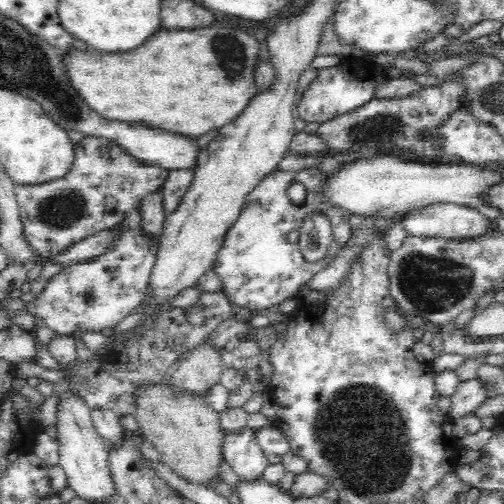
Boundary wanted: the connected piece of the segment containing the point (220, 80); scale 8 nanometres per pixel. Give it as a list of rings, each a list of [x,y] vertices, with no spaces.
[[[222,24],[199,27],[196,30],[159,30],[154,38],[144,42],[144,46],[140,46],[138,50],[132,50],[132,52],[124,52],[124,54],[94,54],[94,50],[92,52],[72,50],[64,58],[66,58],[66,66],[70,66],[70,82],[74,82],[74,90],[78,90],[78,94],[82,94],[82,98],[86,98],[86,102],[89,103],[94,112],[115,121],[144,122],[143,125],[146,127],[168,130],[174,134],[190,137],[192,140],[197,140],[200,136],[208,134],[210,130],[221,129],[222,126],[229,125],[241,115],[242,110],[249,105],[252,98],[260,93],[256,88],[256,82],[254,82],[258,61],[262,61],[260,60],[260,40],[252,38],[250,34],[246,34],[242,30],[234,30],[232,26],[222,26]]]

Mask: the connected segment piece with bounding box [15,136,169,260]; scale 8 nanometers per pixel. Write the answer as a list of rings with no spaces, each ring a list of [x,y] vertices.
[[[82,137],[81,141],[75,144],[75,154],[73,167],[57,181],[45,182],[44,185],[15,186],[25,238],[28,238],[29,243],[45,260],[64,252],[84,238],[121,224],[129,210],[138,209],[144,198],[161,190],[169,173],[168,169],[146,165],[130,157],[118,144],[105,138]]]

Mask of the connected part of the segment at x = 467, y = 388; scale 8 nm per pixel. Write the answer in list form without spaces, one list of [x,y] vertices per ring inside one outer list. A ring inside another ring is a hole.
[[[477,378],[462,380],[451,396],[451,405],[446,413],[451,419],[456,420],[460,416],[466,416],[476,408],[480,408],[487,398],[487,385]]]

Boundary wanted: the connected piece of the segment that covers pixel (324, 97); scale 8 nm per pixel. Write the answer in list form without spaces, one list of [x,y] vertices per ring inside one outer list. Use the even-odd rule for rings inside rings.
[[[362,58],[343,59],[338,65],[326,66],[320,69],[320,73],[307,90],[301,94],[297,104],[299,118],[306,122],[323,123],[338,115],[346,114],[364,106],[374,100],[374,93],[380,84],[384,84],[388,76],[387,68],[383,65],[366,62]]]

